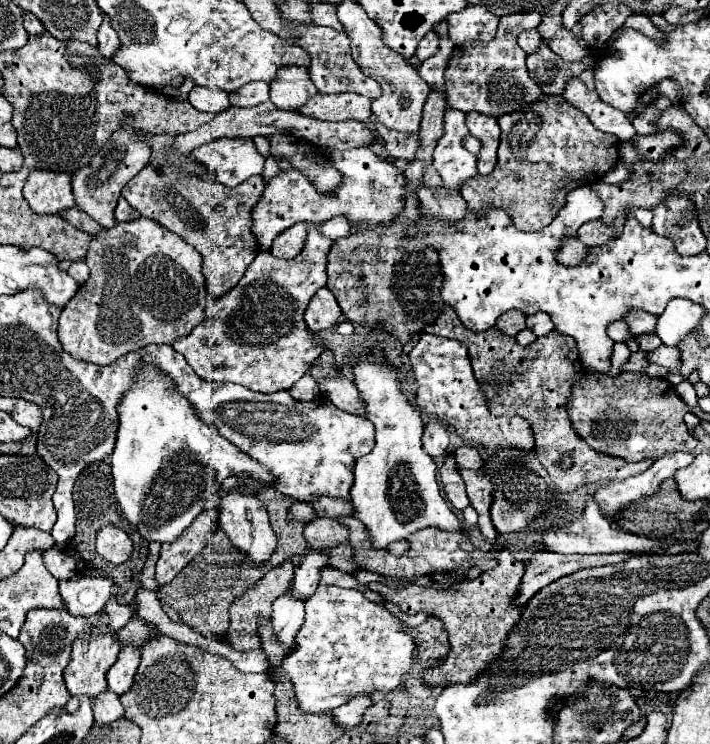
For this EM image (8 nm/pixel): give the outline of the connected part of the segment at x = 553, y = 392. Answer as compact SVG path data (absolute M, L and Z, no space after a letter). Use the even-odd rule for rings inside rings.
M445 305L443 315L433 325L425 327L425 331L467 345L475 379L487 397L491 415L521 415L531 423L535 433L535 455L561 493L573 493L607 477L627 479L633 475L641 475L643 471L647 471L649 463L653 463L653 459L627 463L625 459L615 459L599 451L595 453L591 447L587 447L585 439L579 439L579 435L575 435L565 405L571 397L571 387L581 379L581 363L575 341L571 337L553 331L549 333L549 337L537 337L533 345L523 347L515 341L515 337L505 335L497 327L491 327L483 333L465 329L449 305ZM563 455L573 457L573 465L569 469L561 465Z

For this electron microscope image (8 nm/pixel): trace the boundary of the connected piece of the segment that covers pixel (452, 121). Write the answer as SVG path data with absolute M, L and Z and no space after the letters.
M447 109L443 115L443 137L433 153L433 167L443 179L443 187L461 191L463 183L477 175L477 157L463 147L463 139L469 135L465 115L455 109Z

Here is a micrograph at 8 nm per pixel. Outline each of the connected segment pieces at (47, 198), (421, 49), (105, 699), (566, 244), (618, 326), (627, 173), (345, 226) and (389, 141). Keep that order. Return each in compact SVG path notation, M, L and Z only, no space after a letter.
M31 171L23 187L23 197L39 215L57 215L75 207L71 177L67 173Z
M435 31L427 33L427 35L419 41L419 45L417 45L417 59L419 59L419 61L425 61L425 59L433 57L433 55L439 51L439 43L441 43L441 37L439 37Z
M111 691L101 693L93 701L93 711L95 711L95 725L97 727L107 727L123 717L123 705L121 705L119 697Z
M563 237L561 247L557 251L557 261L565 267L577 267L589 255L589 249L591 247L587 247L575 237Z
M615 321L607 327L607 335L613 339L613 341L627 341L627 339L633 339L629 327L625 321Z
M618 163L615 168L610 170L603 176L602 180L607 184L616 185L628 180L632 174L633 173L629 169L629 167L626 167L622 163Z
M337 215L337 217L331 217L323 227L321 227L321 233L329 239L339 239L339 237L345 237L351 233L351 225L343 219L343 215Z
M377 123L377 133L385 141L385 147L393 159L405 157L405 159L413 161L413 155L417 149L417 133L415 135L403 135L403 133L387 129L381 123Z

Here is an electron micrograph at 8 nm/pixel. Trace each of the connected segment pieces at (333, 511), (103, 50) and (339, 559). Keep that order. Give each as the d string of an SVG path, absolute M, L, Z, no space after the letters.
M323 497L313 501L315 513L317 517L337 517L337 515L351 515L351 503L349 501L341 501L341 499L331 499L331 497Z
M107 15L103 17L103 23L101 23L101 27L99 27L97 37L99 37L99 45L97 45L99 53L101 53L105 59L111 59L113 53L119 49L119 37L117 37L117 33L113 31Z
M337 547L335 551L331 551L331 553L327 555L327 559L329 559L331 567L335 567L335 569L339 569L339 571L345 571L345 573L351 573L351 571L359 569L359 567L355 567L355 565L347 559L351 553L353 553L353 551L351 551L349 547Z

